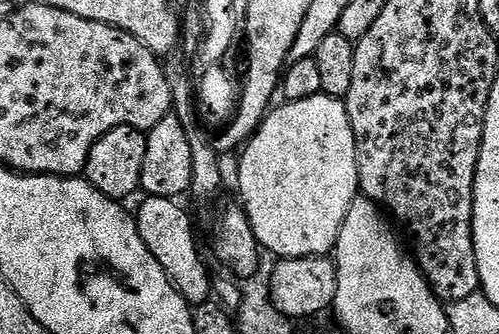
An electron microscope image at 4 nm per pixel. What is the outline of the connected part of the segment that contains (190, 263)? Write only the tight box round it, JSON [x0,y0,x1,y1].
[135,196,213,307]

